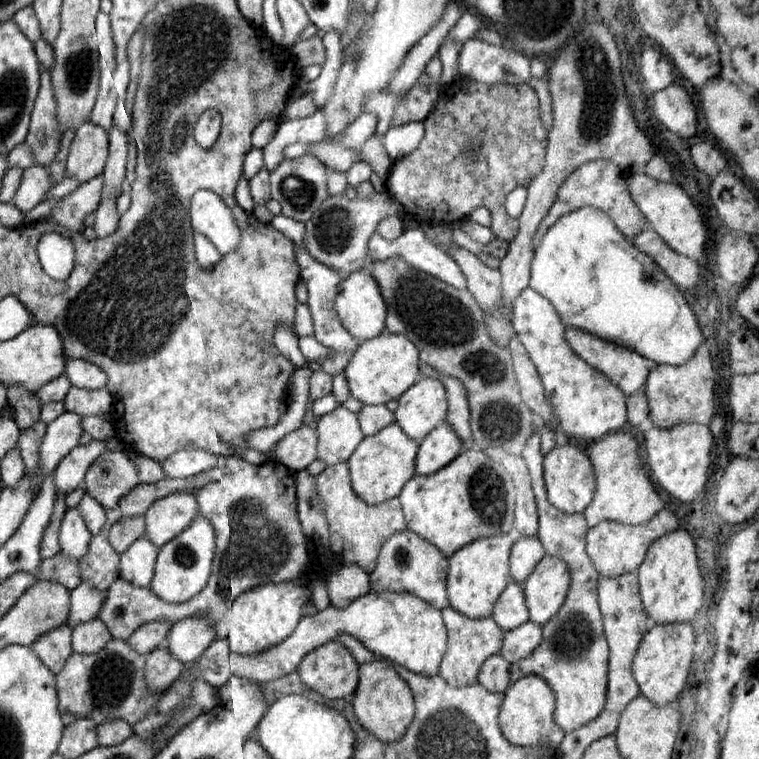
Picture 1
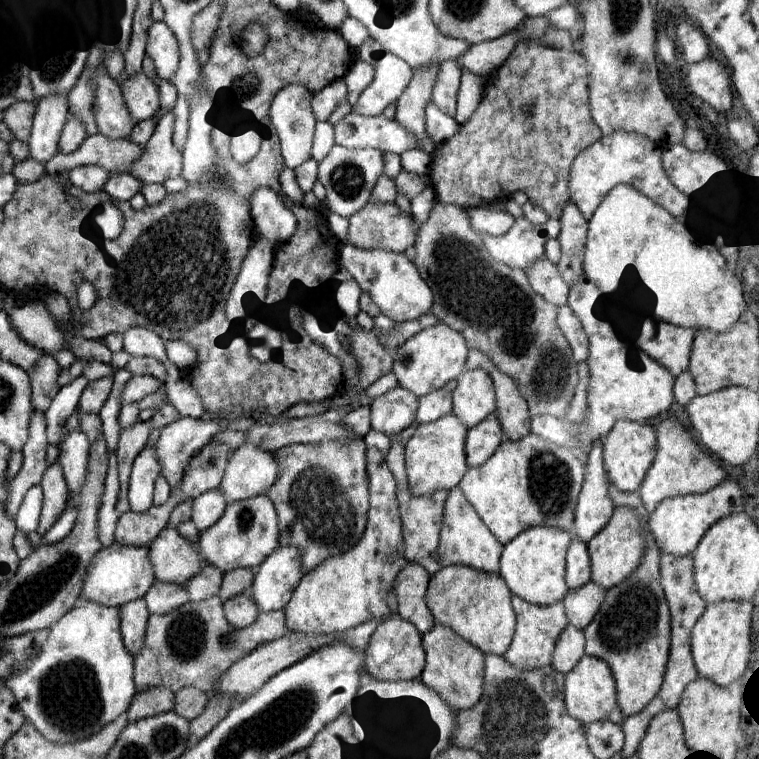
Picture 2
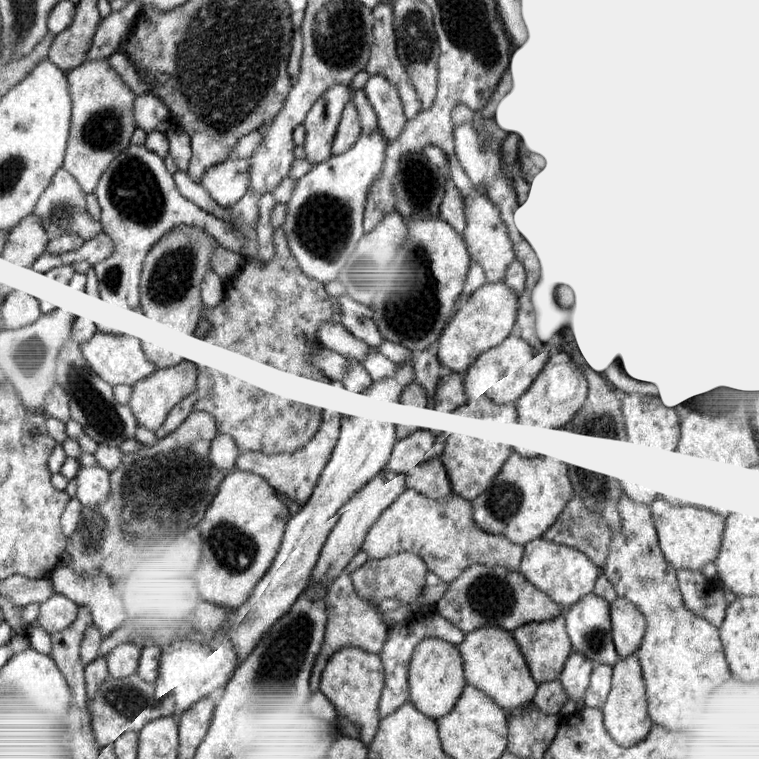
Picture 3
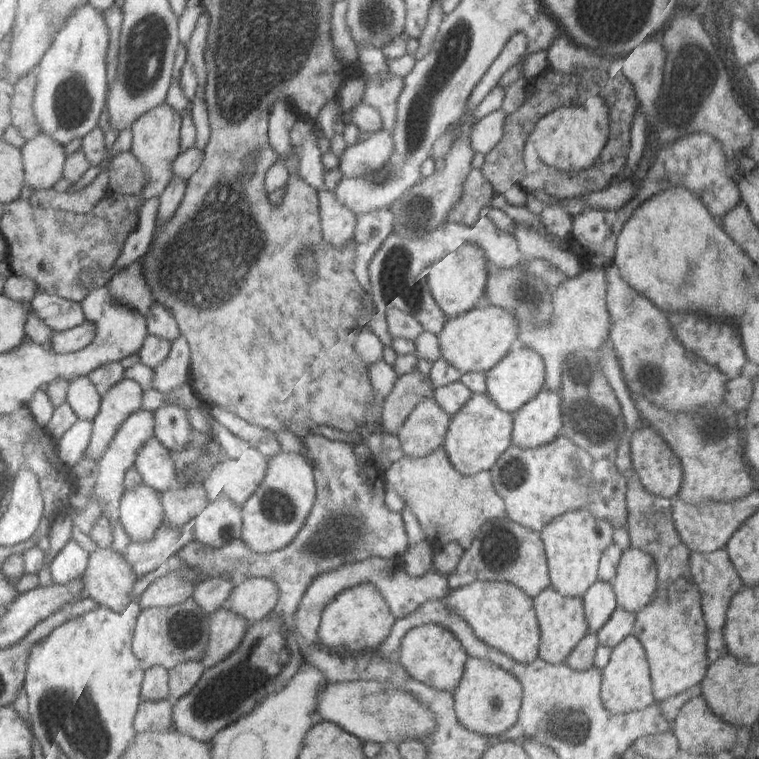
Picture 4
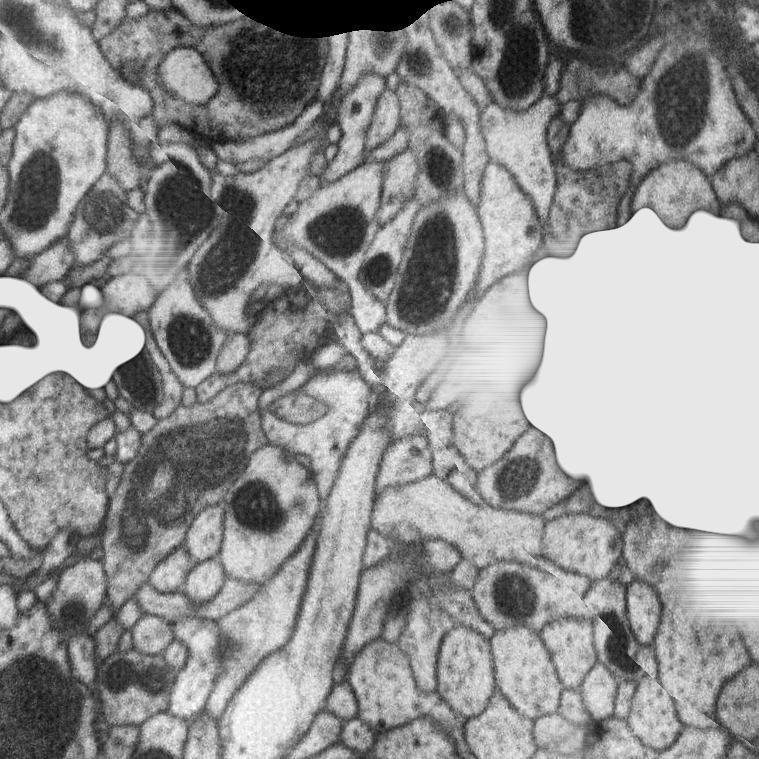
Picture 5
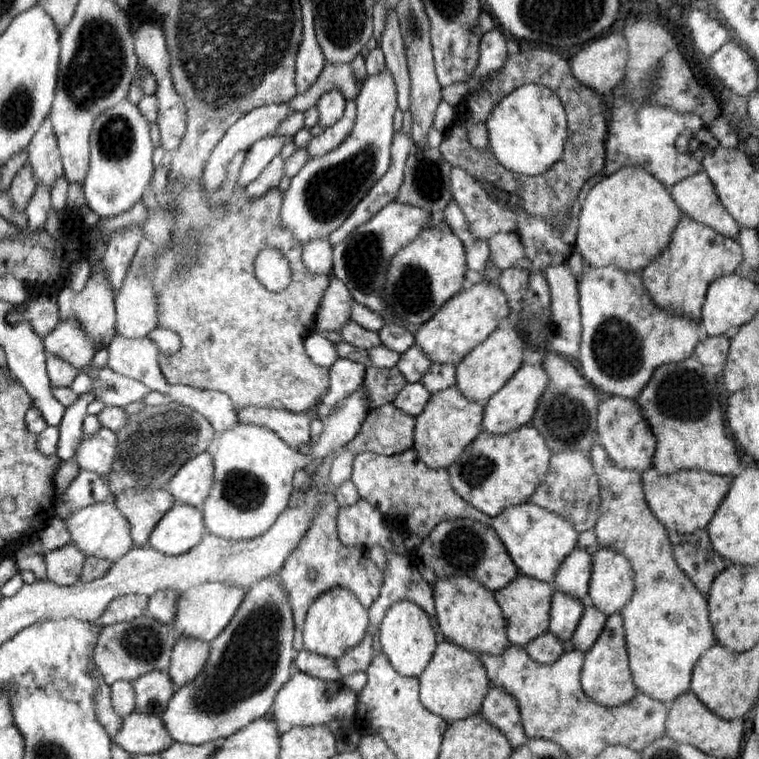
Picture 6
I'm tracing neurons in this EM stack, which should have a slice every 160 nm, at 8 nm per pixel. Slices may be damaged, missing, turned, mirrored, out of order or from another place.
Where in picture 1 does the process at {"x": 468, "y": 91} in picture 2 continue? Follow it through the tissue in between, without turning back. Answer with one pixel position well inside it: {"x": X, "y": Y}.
{"x": 399, "y": 141}

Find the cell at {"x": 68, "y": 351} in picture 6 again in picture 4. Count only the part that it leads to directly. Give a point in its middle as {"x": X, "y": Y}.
{"x": 71, "y": 341}

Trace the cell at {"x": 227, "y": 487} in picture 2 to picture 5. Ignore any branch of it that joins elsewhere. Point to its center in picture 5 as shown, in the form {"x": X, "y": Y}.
{"x": 204, "y": 539}

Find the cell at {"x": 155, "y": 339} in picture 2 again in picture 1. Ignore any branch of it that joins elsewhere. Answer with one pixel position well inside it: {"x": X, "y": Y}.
{"x": 81, "y": 374}

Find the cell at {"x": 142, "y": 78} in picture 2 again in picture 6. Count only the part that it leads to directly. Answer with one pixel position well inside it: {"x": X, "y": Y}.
{"x": 121, "y": 170}

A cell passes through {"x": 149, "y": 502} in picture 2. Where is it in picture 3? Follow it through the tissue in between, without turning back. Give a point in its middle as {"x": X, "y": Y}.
{"x": 95, "y": 591}

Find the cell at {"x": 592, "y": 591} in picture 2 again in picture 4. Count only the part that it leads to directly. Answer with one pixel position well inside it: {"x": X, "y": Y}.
{"x": 621, "y": 625}

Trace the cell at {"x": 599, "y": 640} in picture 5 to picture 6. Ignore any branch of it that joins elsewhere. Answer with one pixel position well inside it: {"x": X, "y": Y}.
{"x": 573, "y": 578}

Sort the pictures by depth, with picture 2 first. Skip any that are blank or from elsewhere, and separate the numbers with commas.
2, 1, 4, 6, 3, 5

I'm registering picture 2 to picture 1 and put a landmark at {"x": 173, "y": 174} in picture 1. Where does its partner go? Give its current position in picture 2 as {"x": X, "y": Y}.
{"x": 218, "y": 159}

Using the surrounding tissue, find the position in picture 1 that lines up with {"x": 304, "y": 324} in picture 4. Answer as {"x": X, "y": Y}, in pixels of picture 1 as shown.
{"x": 231, "y": 334}

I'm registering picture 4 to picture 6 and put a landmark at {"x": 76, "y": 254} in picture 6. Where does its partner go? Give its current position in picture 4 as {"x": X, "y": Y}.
{"x": 115, "y": 242}

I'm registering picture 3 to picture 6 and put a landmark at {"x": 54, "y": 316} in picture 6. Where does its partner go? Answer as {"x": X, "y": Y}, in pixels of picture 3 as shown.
{"x": 65, "y": 356}

